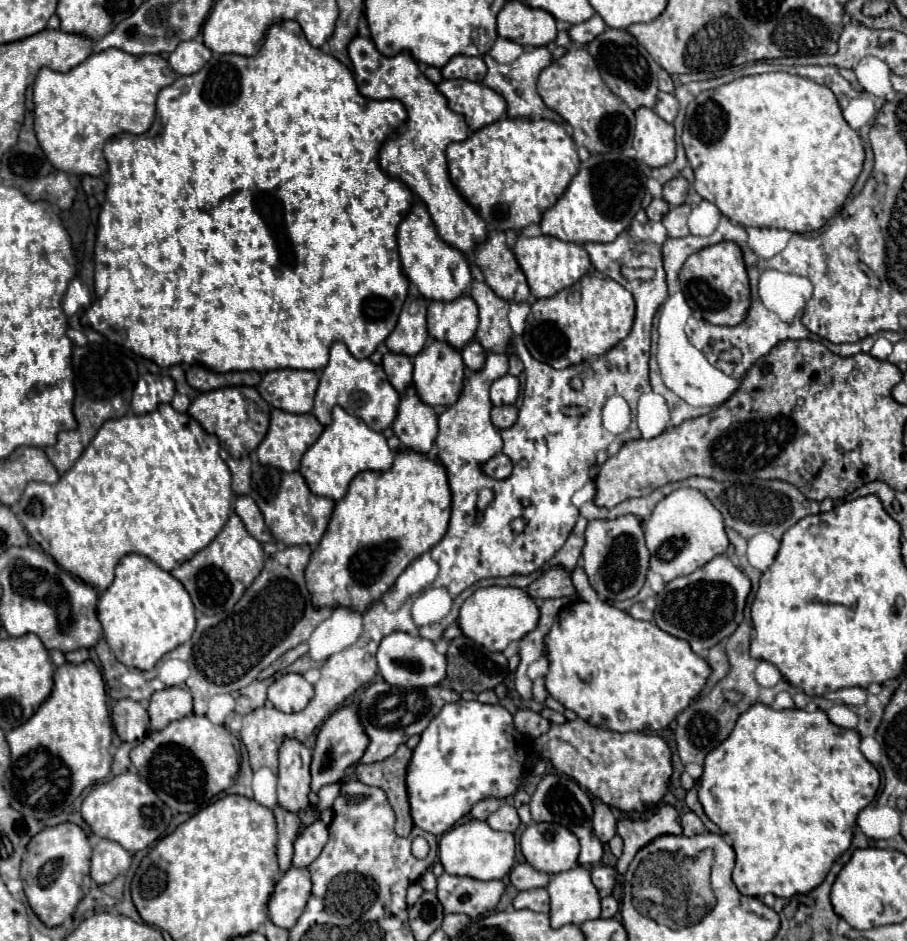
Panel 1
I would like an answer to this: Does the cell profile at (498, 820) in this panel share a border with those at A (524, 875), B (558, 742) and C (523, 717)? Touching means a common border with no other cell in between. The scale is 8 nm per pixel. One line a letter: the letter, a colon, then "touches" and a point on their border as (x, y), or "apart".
A: apart
B: apart
C: apart

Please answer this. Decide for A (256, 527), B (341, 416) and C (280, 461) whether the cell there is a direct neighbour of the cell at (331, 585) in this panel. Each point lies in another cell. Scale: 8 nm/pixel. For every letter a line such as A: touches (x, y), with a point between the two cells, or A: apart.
A: apart
B: touches (366, 470)
C: apart

